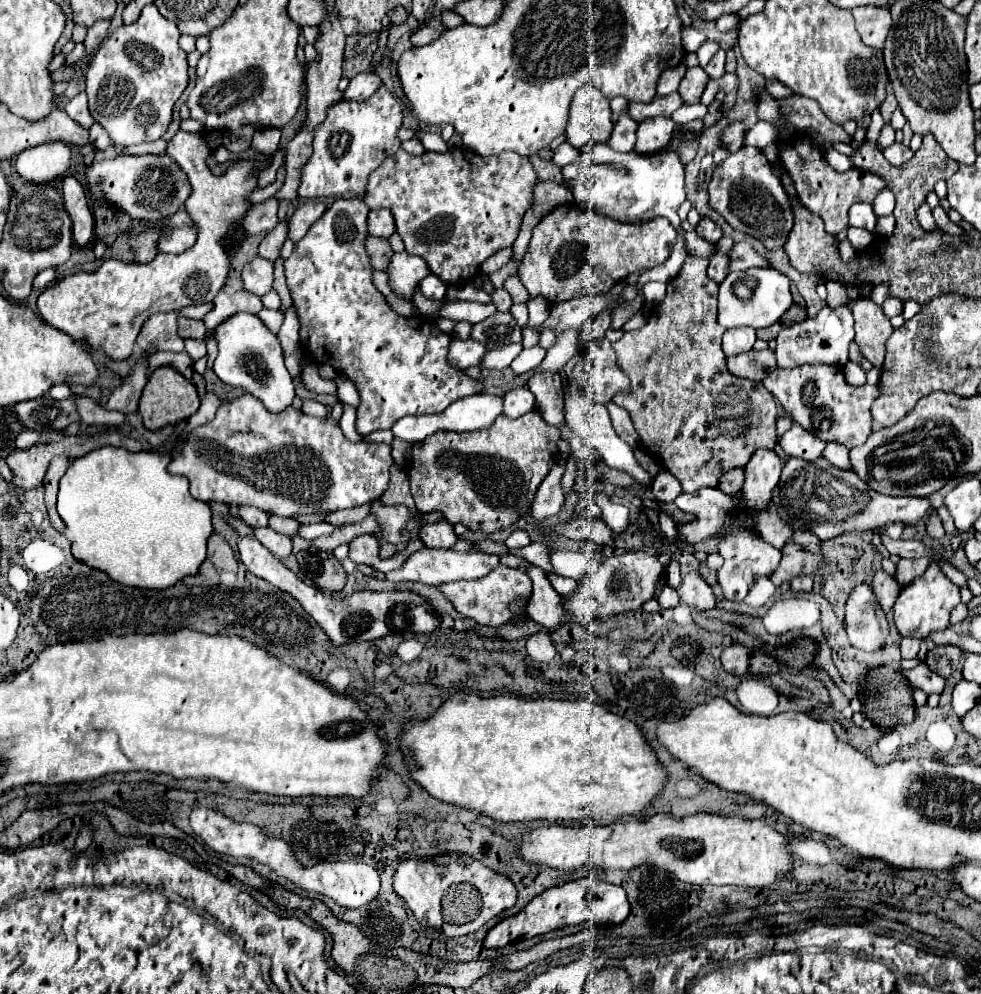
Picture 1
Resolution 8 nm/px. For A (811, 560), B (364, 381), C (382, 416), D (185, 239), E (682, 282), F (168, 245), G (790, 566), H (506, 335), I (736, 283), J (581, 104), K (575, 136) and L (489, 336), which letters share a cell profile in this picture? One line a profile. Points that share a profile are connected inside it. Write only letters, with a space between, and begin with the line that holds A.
A G
B C
D F
E
H L
I
J K

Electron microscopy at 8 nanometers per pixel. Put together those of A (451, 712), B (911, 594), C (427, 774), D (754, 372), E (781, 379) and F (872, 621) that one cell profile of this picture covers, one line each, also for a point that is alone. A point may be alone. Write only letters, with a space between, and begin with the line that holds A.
A C
B
D
E
F

